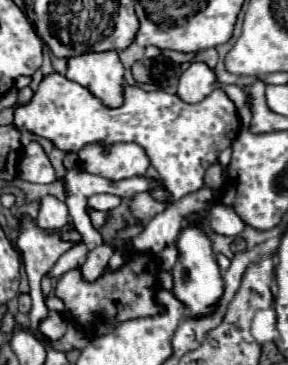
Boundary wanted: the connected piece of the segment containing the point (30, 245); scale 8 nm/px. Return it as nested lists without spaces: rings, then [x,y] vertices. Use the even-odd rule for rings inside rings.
[[[24,221],[24,231],[18,237],[18,247],[24,257],[24,267],[30,279],[30,287],[40,287],[40,279],[52,269],[58,257],[74,243],[64,243],[58,233],[42,231],[36,223]]]

